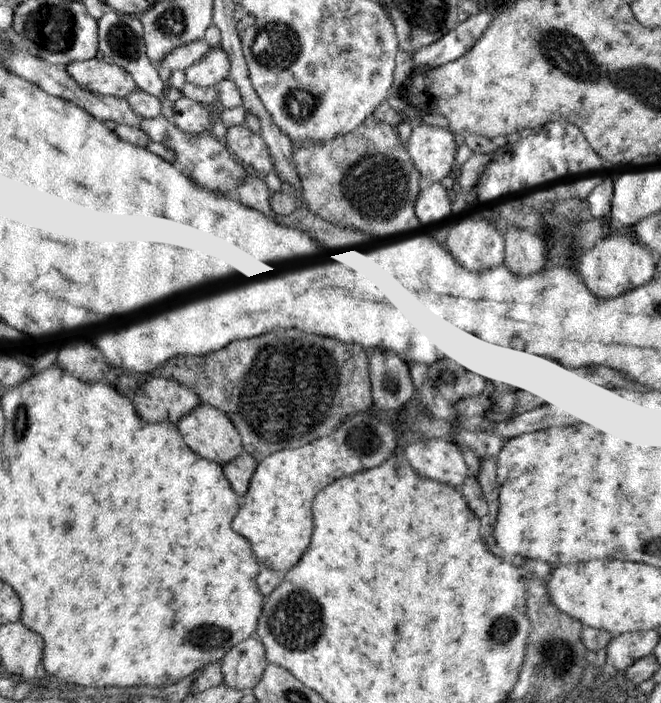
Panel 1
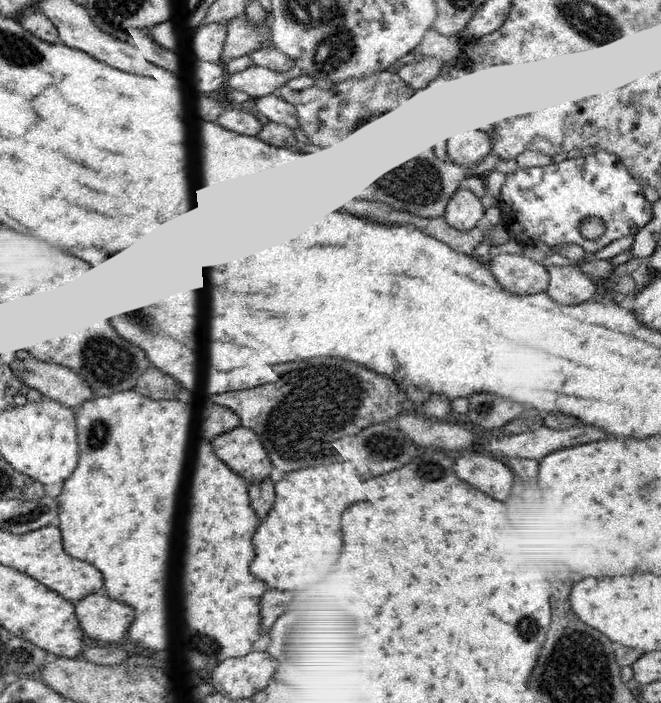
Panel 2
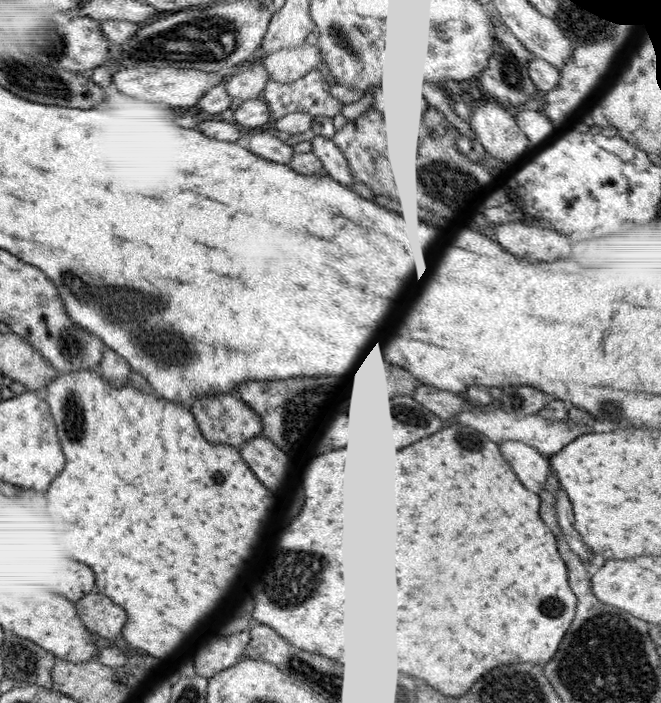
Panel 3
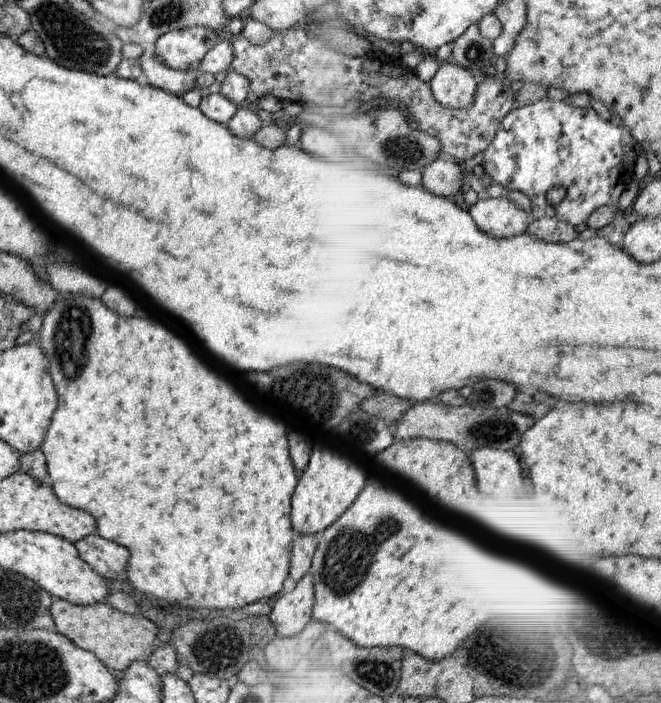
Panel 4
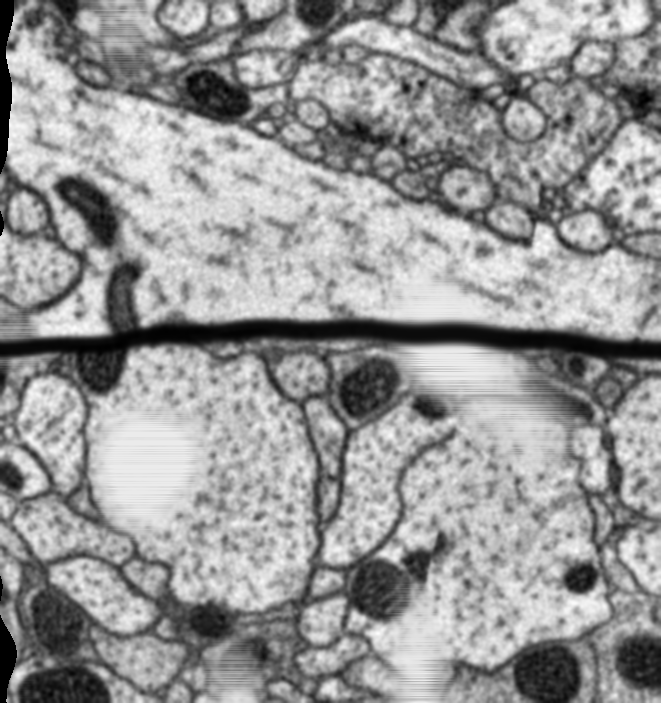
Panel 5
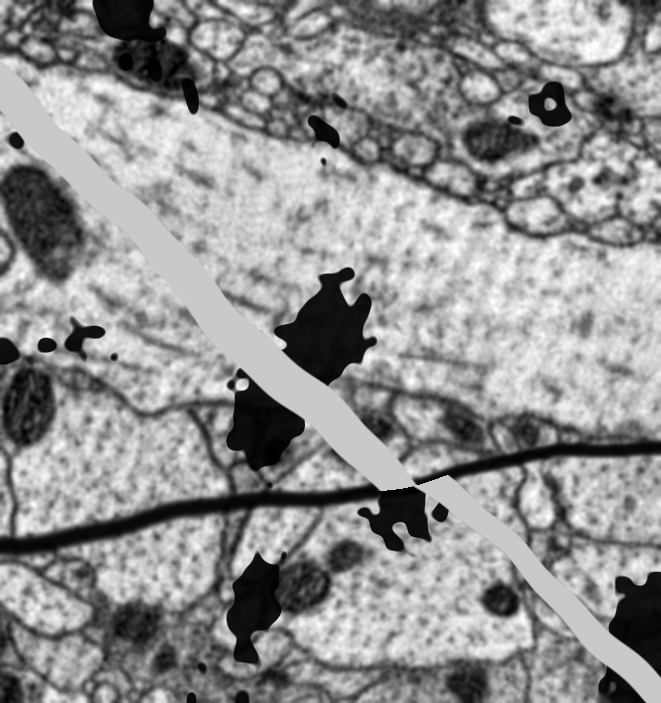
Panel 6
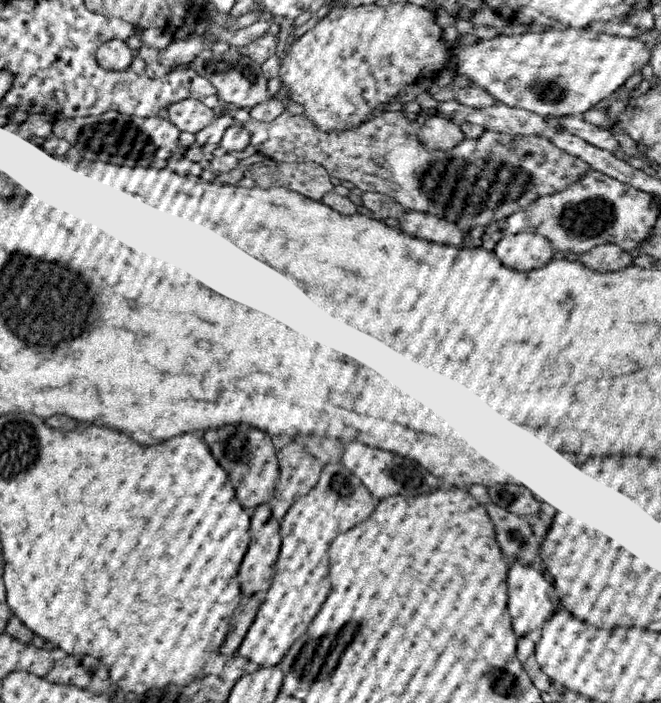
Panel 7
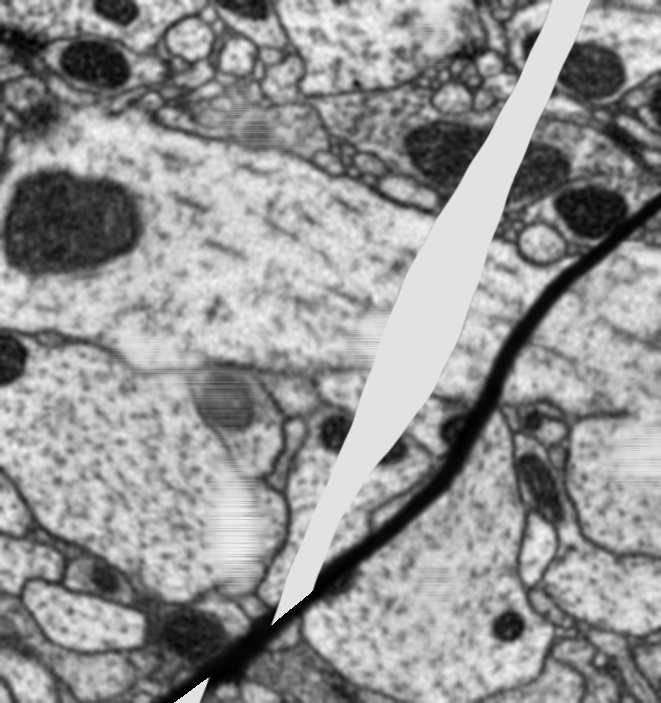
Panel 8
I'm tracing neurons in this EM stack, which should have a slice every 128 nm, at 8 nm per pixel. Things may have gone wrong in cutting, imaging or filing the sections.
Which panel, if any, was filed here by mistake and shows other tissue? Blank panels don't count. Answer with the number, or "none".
none

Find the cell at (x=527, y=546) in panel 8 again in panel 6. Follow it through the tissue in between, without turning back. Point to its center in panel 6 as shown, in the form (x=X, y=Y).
(x=537, y=504)

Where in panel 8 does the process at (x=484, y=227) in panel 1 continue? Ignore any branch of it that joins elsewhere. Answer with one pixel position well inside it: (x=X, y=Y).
(x=539, y=244)

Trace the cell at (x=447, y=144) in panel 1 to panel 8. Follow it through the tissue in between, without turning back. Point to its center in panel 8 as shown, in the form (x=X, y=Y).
(x=454, y=99)

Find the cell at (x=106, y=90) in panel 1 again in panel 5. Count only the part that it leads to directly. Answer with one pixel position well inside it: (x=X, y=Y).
(x=258, y=69)

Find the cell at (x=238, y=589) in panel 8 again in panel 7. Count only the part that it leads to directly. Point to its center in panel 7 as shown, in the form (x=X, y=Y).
(x=242, y=618)

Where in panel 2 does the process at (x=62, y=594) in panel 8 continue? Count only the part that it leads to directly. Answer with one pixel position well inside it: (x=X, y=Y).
(x=27, y=610)

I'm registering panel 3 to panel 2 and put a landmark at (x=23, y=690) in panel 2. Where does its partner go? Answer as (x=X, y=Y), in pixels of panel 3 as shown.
(x=27, y=691)

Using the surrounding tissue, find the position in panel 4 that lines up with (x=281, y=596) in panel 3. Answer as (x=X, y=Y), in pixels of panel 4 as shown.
(x=342, y=589)

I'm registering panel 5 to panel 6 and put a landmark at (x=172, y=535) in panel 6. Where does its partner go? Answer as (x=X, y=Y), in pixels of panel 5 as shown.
(x=255, y=527)

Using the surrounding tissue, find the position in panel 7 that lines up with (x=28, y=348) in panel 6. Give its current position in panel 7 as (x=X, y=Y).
(x=16, y=405)

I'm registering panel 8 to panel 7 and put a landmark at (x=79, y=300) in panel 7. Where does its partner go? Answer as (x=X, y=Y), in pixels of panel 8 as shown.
(x=77, y=219)

